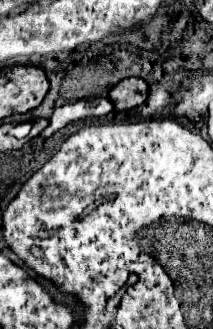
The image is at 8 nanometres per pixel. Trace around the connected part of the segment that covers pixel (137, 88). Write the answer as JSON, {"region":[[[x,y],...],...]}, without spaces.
{"region":[[[136,76],[124,78],[108,92],[108,98],[112,100],[114,110],[118,110],[118,112],[136,108],[148,98],[148,84]]]}

